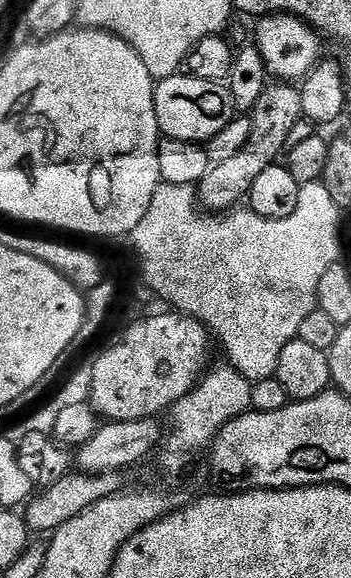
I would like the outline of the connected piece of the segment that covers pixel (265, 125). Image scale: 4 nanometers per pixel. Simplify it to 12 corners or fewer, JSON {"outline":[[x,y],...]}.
{"outline":[[270,82],[251,138],[196,186],[206,212],[232,211],[286,154],[303,118],[300,86]]}

